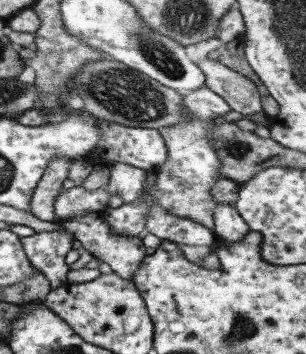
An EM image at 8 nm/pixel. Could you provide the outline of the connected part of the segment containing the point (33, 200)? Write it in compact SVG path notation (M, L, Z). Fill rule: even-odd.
M55 156L51 158L51 162L47 162L28 204L30 213L37 219L52 221L54 199L59 194L63 179L67 177L67 169L72 160L67 156Z

